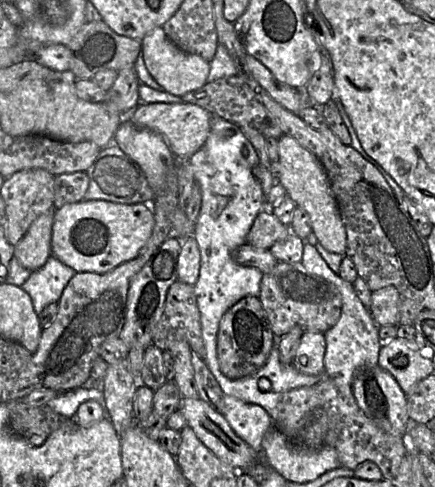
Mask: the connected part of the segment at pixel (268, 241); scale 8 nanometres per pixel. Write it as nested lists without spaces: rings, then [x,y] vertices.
[[[271,210],[261,211],[248,233],[247,244],[269,250],[273,244],[292,233],[290,226],[281,223]]]

